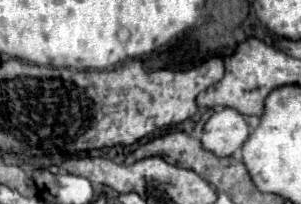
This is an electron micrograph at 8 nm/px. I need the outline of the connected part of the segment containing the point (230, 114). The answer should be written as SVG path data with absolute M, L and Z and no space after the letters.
M230 107L218 109L204 125L202 145L218 157L230 157L248 139L250 129L244 117Z

